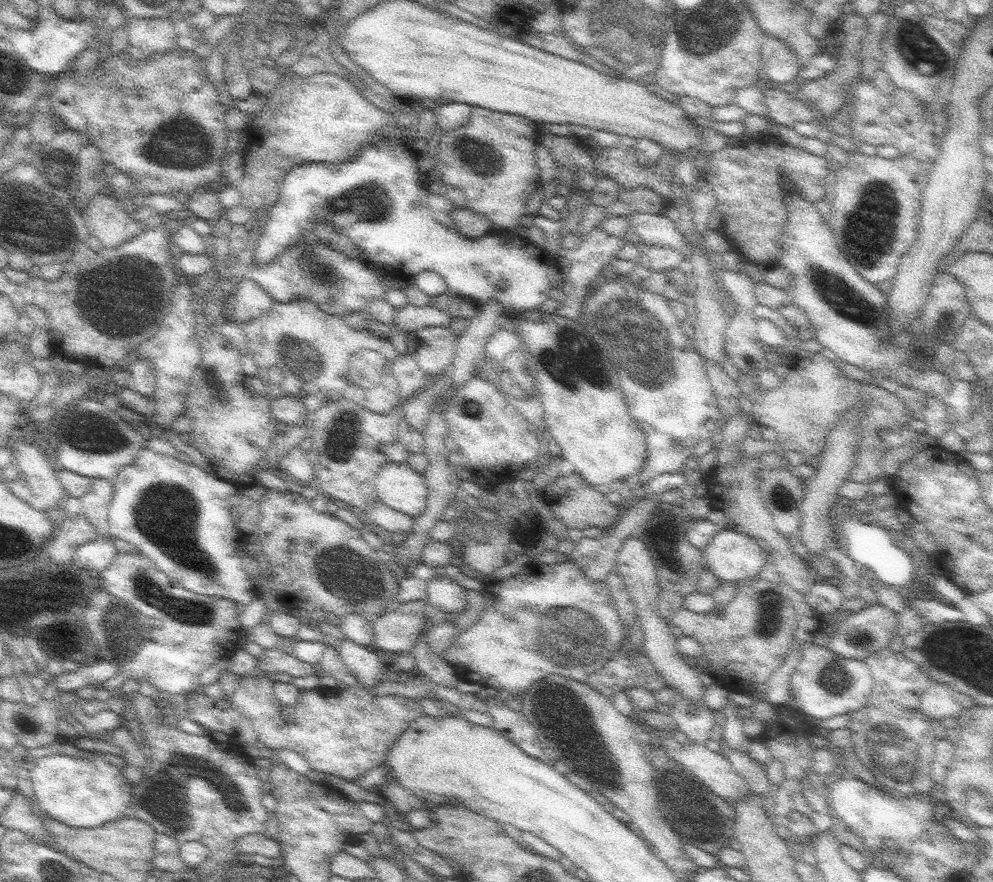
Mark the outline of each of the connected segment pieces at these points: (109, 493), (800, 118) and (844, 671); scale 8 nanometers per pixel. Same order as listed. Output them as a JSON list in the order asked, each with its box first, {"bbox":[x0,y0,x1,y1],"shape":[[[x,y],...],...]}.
[{"bbox":[79,480,115,538],"shape":[[[91,480],[89,492],[79,498],[83,504],[83,514],[87,516],[89,524],[93,524],[97,538],[111,538],[109,534],[109,504],[113,500],[115,486],[107,480]]]},{"bbox":[763,86,815,128],"shape":[[[763,86],[763,94],[765,94],[765,104],[769,108],[769,116],[773,118],[773,122],[781,126],[795,128],[795,124],[811,122],[815,116],[815,112],[809,110],[807,104],[791,88],[775,86],[773,90],[765,90]]]},{"bbox":[791,642,873,720],"shape":[[[813,642],[803,644],[799,652],[799,664],[791,674],[791,696],[797,700],[805,716],[815,720],[829,720],[833,716],[855,712],[869,702],[871,690],[873,676],[865,662],[839,658],[829,648],[817,646]]]}]

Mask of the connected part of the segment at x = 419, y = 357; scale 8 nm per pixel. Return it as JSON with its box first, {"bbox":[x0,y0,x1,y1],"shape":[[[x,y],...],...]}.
{"bbox":[407,326,457,378],"shape":[[[429,326],[407,334],[407,354],[413,356],[429,378],[451,368],[457,352],[457,338],[449,326]]]}

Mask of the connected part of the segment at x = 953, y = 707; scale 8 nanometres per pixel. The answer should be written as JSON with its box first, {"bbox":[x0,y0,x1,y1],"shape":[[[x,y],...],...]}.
{"bbox":[921,684,975,722],"shape":[[[933,684],[921,694],[921,714],[925,714],[929,720],[943,722],[949,718],[961,716],[963,710],[975,706],[973,700],[965,694],[955,692],[947,684]]]}

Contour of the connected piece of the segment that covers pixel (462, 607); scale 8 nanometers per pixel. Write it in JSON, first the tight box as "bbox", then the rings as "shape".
{"bbox":[427,574,467,616],"shape":[[[437,574],[427,584],[427,604],[431,604],[439,612],[439,616],[447,612],[463,614],[467,610],[465,588],[461,588],[457,580]]]}

